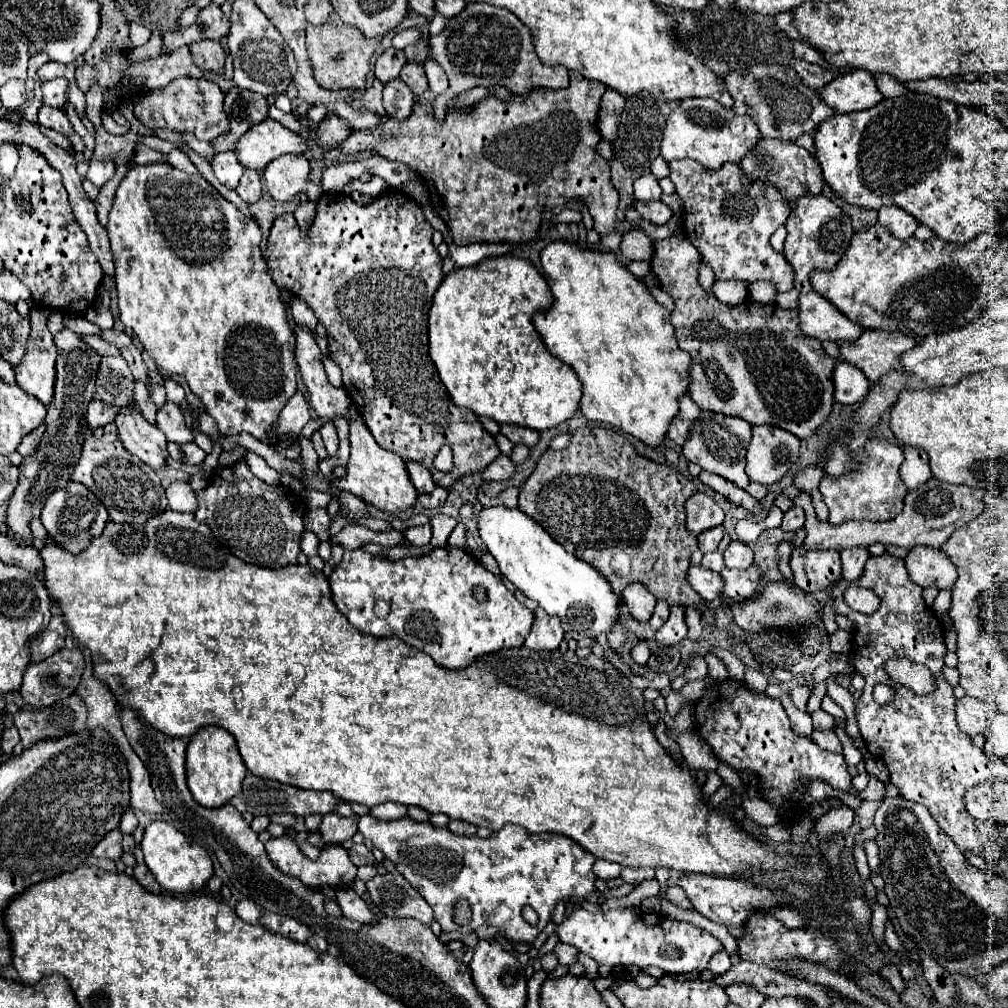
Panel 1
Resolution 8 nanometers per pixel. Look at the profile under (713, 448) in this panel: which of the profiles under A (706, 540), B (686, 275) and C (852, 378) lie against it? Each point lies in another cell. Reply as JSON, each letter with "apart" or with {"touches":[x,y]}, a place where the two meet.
{"A":"apart","B":{"touches":[727,415]},"C":"apart"}

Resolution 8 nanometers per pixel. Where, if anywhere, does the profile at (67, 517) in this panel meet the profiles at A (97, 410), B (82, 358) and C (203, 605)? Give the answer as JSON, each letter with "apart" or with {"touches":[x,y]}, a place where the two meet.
{"A":"apart","B":{"touches":[49,495]},"C":{"touches":[85,549]}}

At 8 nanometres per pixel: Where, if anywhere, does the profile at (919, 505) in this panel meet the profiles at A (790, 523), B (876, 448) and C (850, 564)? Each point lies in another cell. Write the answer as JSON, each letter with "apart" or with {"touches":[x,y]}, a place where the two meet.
{"A":{"touches":[804,512]},"B":{"touches":[872,520]},"C":{"touches":[854,546]}}

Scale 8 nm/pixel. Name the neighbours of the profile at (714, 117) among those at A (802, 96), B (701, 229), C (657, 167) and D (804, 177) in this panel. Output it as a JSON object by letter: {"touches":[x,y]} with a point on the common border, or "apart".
{"A":{"touches":[751,118]},"B":{"touches":[702,164]},"C":{"touches":[664,158]},"D":{"touches":[749,151]}}

